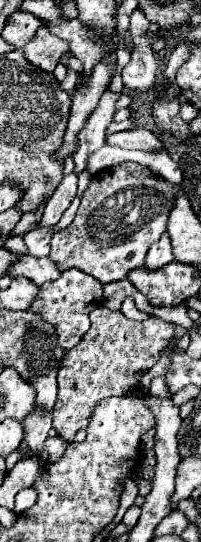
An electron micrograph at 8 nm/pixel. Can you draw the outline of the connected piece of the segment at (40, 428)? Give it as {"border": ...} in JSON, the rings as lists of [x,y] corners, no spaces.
{"border":[[[36,404],[36,410],[24,420],[24,434],[28,448],[32,450],[32,458],[38,458],[42,454],[50,428],[52,428],[52,416],[44,414]]]}

